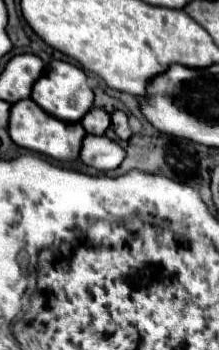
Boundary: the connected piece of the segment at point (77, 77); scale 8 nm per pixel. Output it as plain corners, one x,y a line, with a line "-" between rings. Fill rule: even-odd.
51,60
45,66
39,82
35,82
35,86
33,86
31,98
45,112
49,112
51,116
65,120
65,122
79,122
83,118
83,114
87,114
87,110
91,110
91,106
93,106
93,90
87,86
87,74
79,66
63,62
63,60
-
71,100
75,100
75,104
69,104

